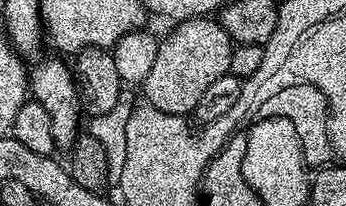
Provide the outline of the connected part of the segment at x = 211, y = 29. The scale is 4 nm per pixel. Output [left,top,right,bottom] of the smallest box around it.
[143,16,235,116]

